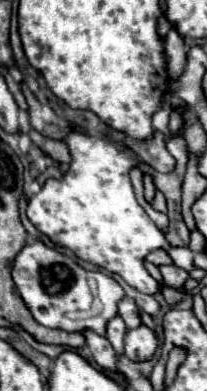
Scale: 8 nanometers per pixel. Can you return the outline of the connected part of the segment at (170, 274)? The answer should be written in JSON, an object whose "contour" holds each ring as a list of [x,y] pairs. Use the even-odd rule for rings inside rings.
{"contour":[[[160,266],[160,272],[164,278],[164,286],[176,288],[176,290],[182,288],[182,284],[188,280],[188,274],[178,266]]]}

